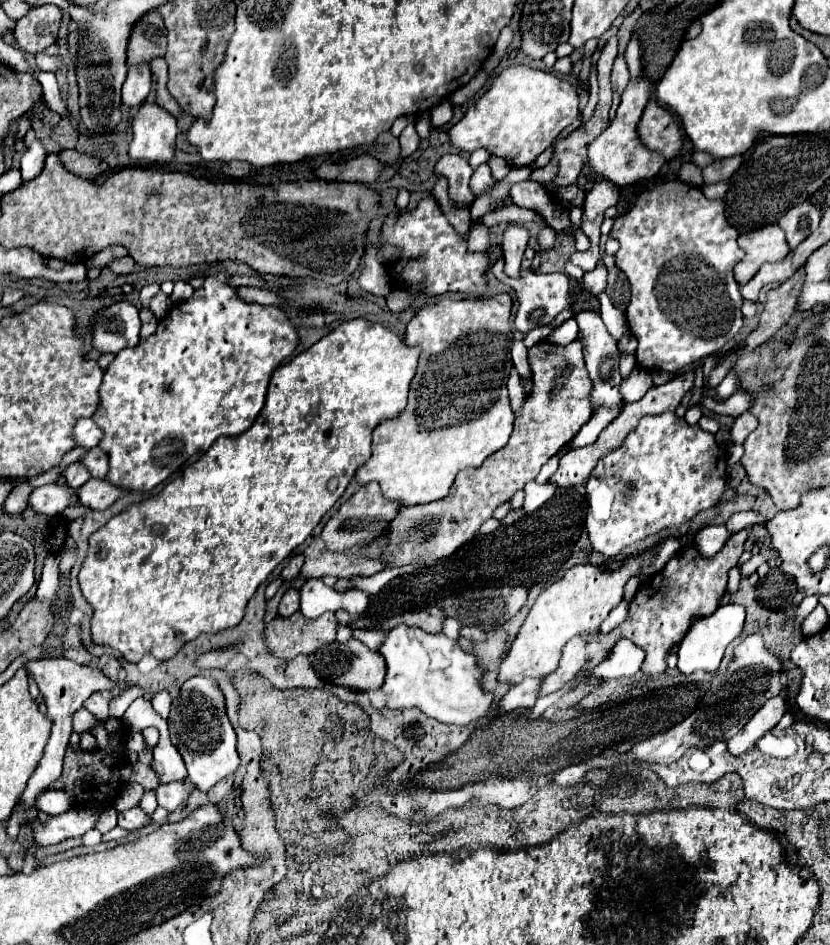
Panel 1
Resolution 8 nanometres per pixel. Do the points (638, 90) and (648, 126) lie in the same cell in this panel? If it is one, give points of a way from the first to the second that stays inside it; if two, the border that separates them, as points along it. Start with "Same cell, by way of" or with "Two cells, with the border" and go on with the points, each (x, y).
Two cells, with the border (653, 98), (645, 107), (642, 119), (638, 124), (638, 132), (643, 143), (651, 151), (662, 153), (667, 161)

